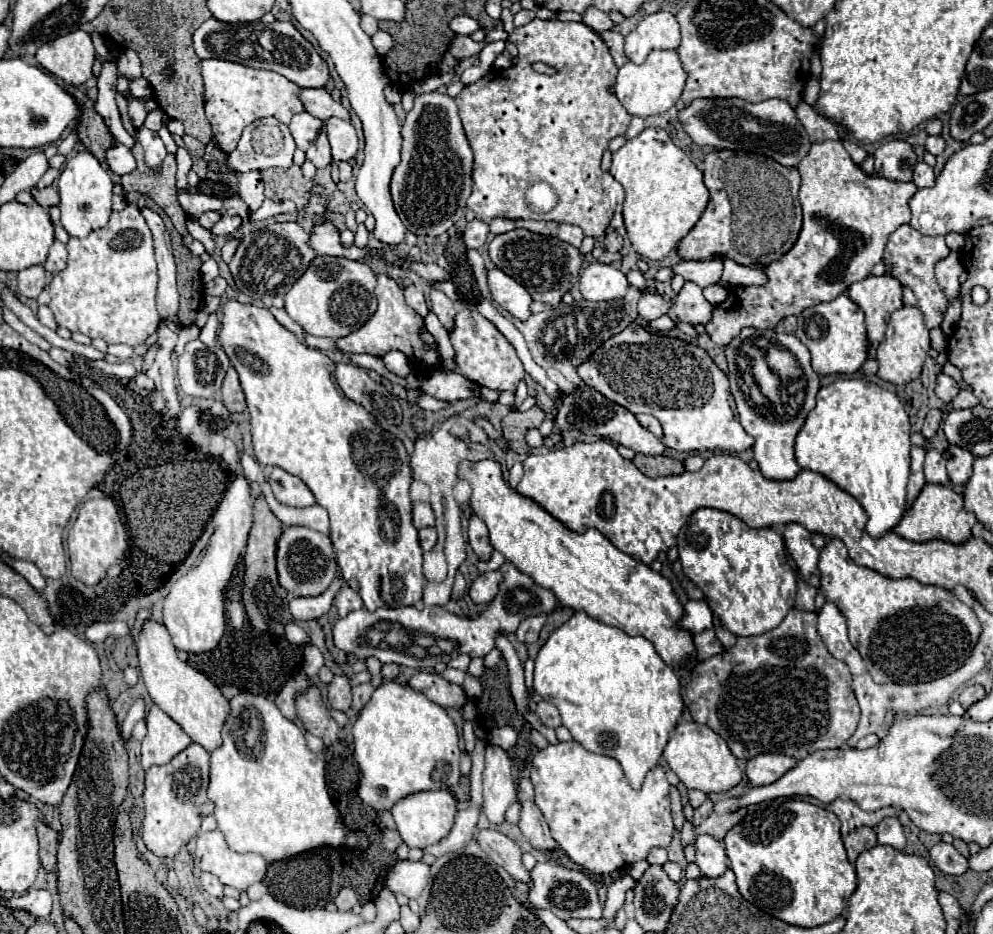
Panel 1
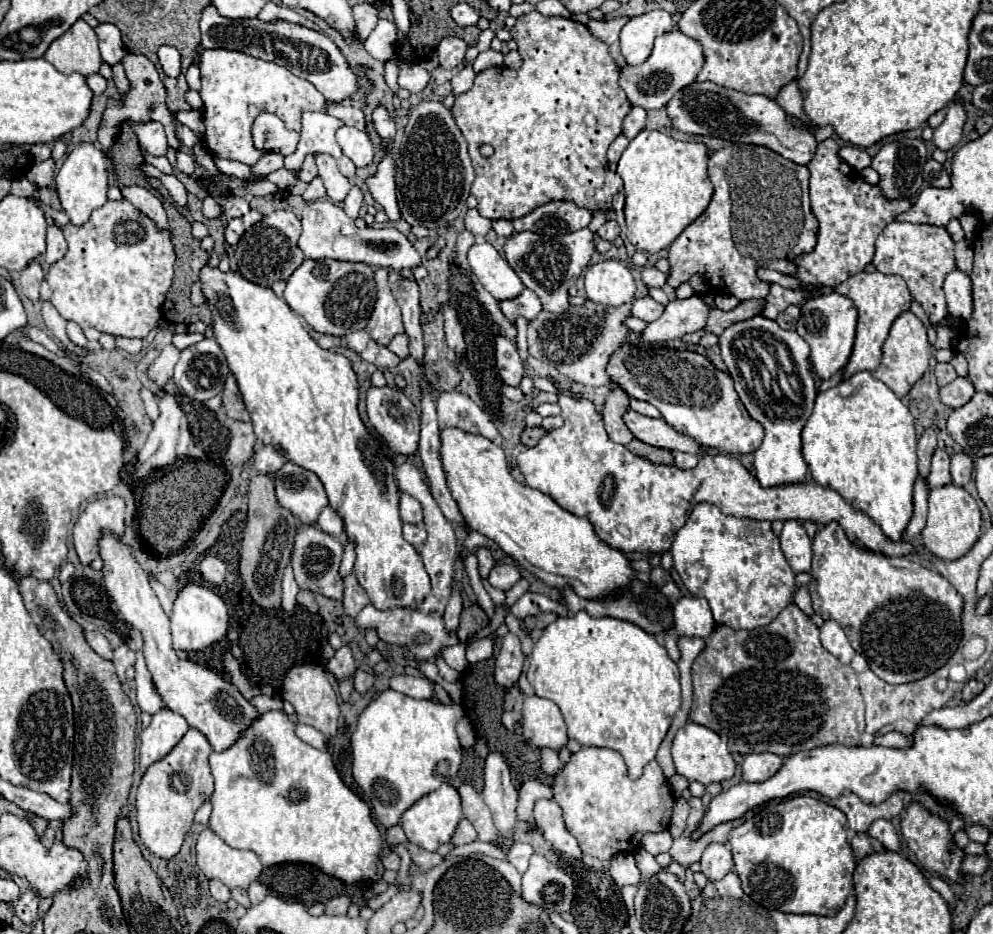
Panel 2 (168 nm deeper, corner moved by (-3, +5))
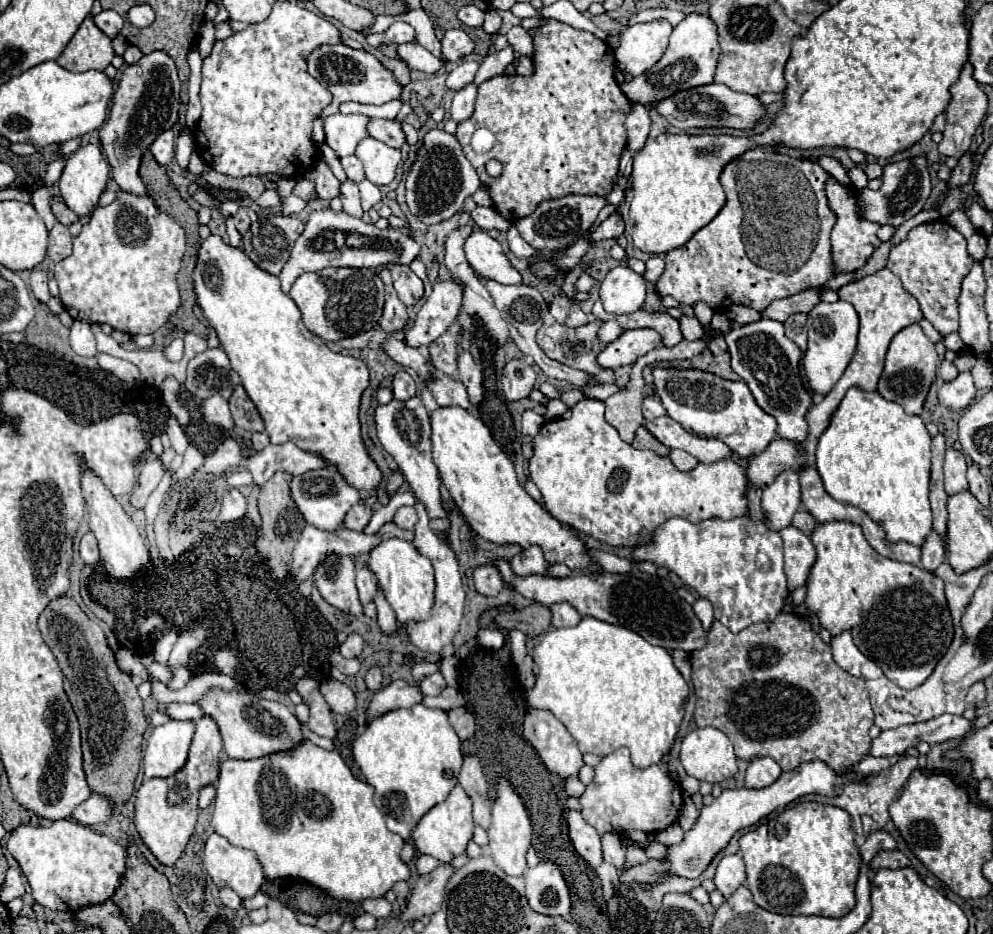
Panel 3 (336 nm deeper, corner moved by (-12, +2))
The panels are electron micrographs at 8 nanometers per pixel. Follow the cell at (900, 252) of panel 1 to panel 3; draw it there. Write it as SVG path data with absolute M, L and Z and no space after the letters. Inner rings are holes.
M937 219L911 229L909 237L891 249L887 269L901 277L905 291L919 301L923 317L931 321L941 337L945 337L959 329L957 299L961 293L961 281L971 265L973 259L967 253L967 239L949 223Z

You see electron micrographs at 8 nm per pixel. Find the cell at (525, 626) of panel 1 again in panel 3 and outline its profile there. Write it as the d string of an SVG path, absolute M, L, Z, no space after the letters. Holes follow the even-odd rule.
M569 603L553 605L551 613L553 613L553 627L569 627L569 625L577 625L581 621L581 615Z

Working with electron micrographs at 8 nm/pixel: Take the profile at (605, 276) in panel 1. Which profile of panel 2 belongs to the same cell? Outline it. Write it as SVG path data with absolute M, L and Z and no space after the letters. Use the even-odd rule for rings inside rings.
M602 260L592 264L586 272L586 294L592 302L620 306L632 302L634 292L632 272L618 260Z

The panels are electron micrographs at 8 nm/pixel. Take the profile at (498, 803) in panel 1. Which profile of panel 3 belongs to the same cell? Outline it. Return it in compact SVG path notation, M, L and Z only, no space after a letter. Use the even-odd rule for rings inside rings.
M499 779L497 793L499 793L499 799L493 803L493 811L491 811L493 817L491 817L491 827L489 827L491 857L493 857L495 865L499 869L503 869L507 875L523 875L527 869L525 853L531 847L531 833L533 833L529 815L523 807L523 801L513 791L513 787L507 783L507 779Z

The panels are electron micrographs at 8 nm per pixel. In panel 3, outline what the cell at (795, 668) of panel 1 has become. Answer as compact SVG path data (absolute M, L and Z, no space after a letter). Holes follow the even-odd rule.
M779 613L773 621L769 621L769 623L761 621L761 623L749 625L747 629L743 629L739 633L731 633L725 625L721 625L715 619L711 629L707 631L707 645L701 651L693 651L689 655L689 661L691 661L691 681L693 681L695 697L697 697L693 719L695 719L697 727L711 727L713 725L715 729L723 731L731 739L737 759L753 761L757 757L771 757L771 759L775 759L781 765L783 771L791 771L791 769L799 767L801 763L821 761L821 763L829 765L833 771L845 771L847 767L859 763L867 755L867 747L871 745L869 727L873 725L873 709L871 709L871 703L869 703L869 693L867 693L867 687L865 687L865 679L853 677L847 671L843 671L833 661L831 647L827 643L823 643L823 639L817 633L813 633L809 623L805 623L799 615L795 615L795 613Z

